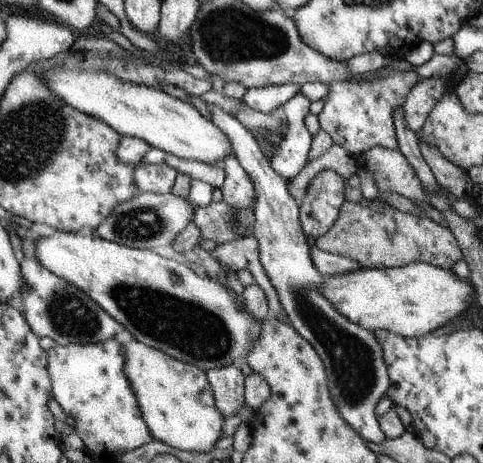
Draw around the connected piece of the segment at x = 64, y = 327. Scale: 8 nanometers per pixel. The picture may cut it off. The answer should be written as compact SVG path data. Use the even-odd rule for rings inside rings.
M18 225L16 234L22 243L23 285L20 295L25 307L23 316L31 329L39 336L51 337L60 346L105 342L109 337L123 331L123 326L110 316L86 291L49 271L38 259L36 242L42 236L29 228Z

